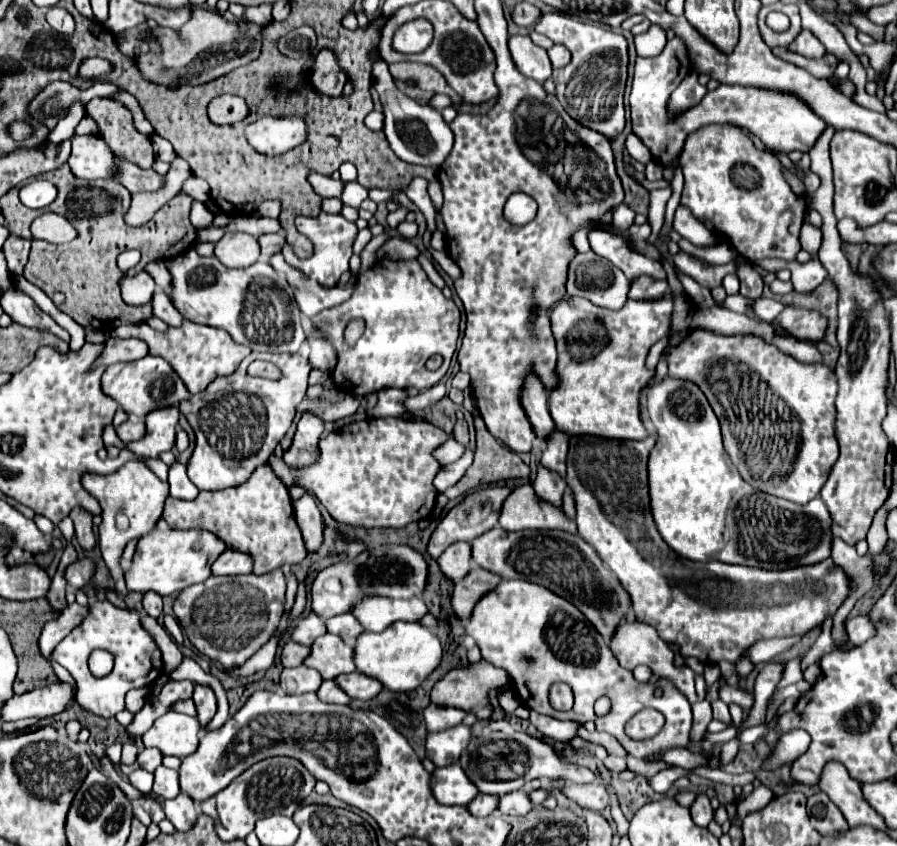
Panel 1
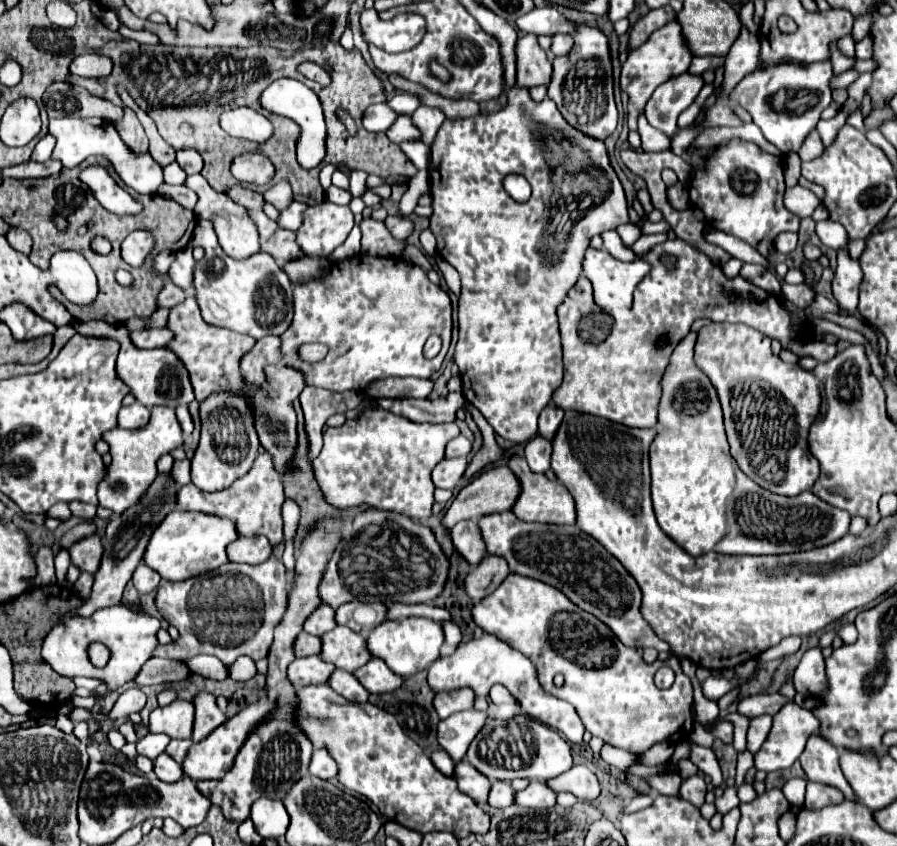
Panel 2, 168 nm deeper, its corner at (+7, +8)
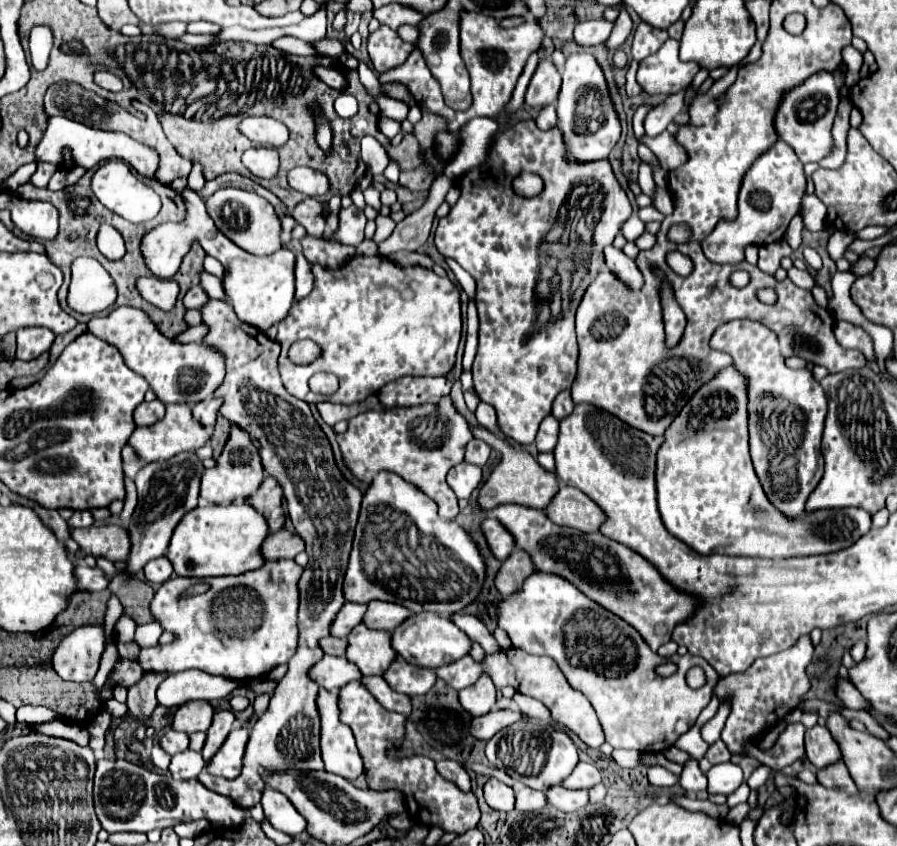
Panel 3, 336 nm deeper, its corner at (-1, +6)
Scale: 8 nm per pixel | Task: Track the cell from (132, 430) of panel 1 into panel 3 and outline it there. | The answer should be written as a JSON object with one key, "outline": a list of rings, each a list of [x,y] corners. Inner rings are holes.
{"outline":[[[153,400],[153,402],[143,402],[135,408],[133,412],[133,420],[135,420],[135,426],[151,426],[155,424],[157,420],[161,420],[165,416],[165,406],[159,402],[159,400]]]}

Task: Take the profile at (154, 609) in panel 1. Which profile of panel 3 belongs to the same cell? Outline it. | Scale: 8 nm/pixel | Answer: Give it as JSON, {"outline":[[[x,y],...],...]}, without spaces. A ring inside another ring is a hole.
{"outline":[[[161,556],[161,558],[155,558],[155,560],[147,562],[145,568],[143,568],[143,574],[145,574],[147,582],[163,584],[163,582],[167,582],[171,578],[173,568],[171,568],[171,562],[165,556]]]}

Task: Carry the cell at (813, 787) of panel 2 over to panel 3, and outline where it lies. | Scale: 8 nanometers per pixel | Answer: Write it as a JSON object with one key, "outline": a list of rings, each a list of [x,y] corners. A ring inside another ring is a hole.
{"outline":[[[833,764],[831,768],[825,768],[823,772],[817,772],[817,782],[823,784],[825,788],[839,788],[839,790],[847,790],[849,794],[859,792],[853,778],[847,772],[847,766],[841,764]]]}

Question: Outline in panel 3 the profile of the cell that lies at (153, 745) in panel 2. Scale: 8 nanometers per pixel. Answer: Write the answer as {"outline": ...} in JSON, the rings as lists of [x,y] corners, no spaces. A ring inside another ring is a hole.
{"outline":[[[167,730],[161,738],[159,738],[159,746],[169,754],[177,754],[177,752],[183,752],[187,750],[189,746],[189,736],[183,734],[183,732],[175,732],[175,730]]]}

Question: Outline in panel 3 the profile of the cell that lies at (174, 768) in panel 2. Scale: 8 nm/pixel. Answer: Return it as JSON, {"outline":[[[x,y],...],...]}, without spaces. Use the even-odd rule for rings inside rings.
{"outline":[[[185,750],[185,752],[179,752],[171,758],[171,764],[169,764],[169,772],[173,778],[181,778],[181,780],[189,780],[189,778],[197,778],[201,774],[205,766],[205,760],[201,758],[199,752],[191,752],[191,750]]]}

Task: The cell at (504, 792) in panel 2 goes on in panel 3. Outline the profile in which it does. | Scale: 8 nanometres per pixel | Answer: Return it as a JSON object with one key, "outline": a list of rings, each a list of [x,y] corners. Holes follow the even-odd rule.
{"outline":[[[521,788],[515,792],[515,810],[519,812],[533,812],[547,804],[543,792],[533,788]]]}

